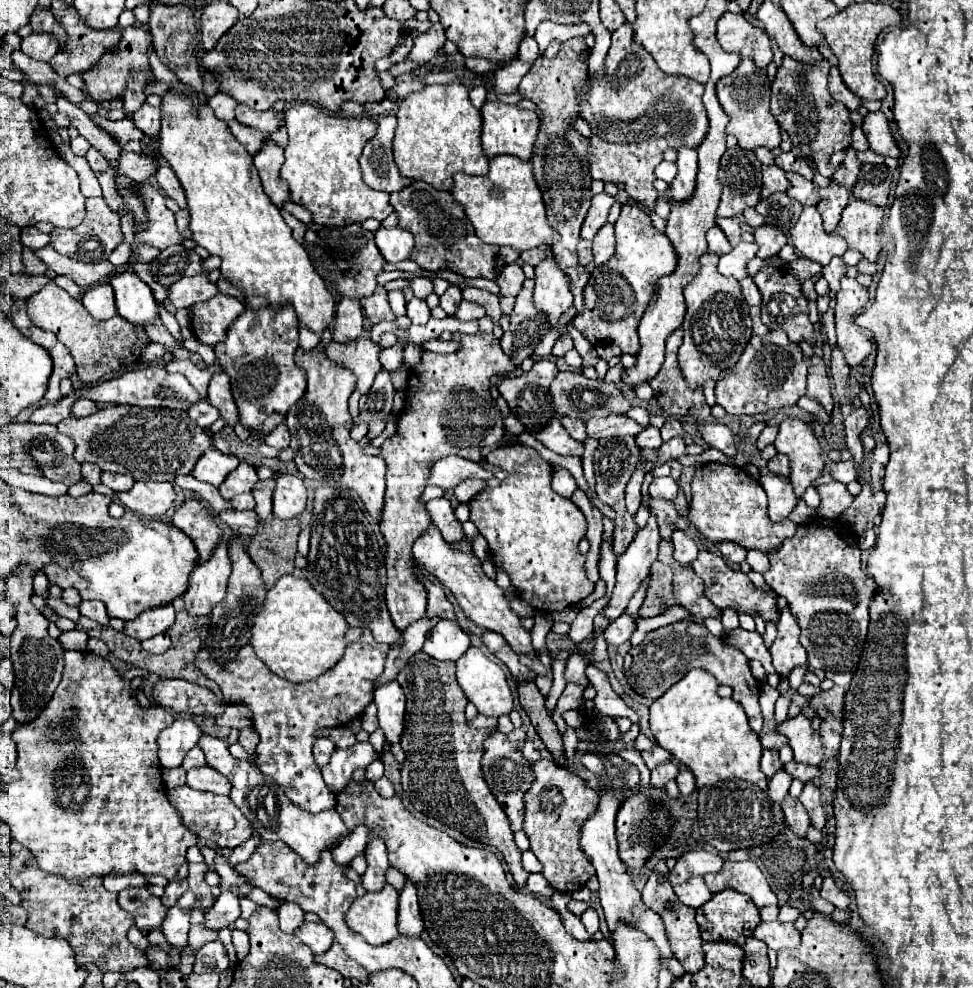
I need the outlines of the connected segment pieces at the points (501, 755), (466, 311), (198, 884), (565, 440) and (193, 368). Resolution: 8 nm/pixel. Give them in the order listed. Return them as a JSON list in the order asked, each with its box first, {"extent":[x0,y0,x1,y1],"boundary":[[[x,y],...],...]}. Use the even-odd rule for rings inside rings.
[{"extent":[482,728,532,832],"boundary":[[[514,728],[510,734],[502,734],[494,730],[484,740],[484,758],[482,758],[482,774],[492,790],[492,794],[498,798],[498,804],[506,812],[512,832],[522,830],[524,824],[524,794],[528,792],[528,786],[532,786],[532,762],[522,756],[526,732],[522,728]]]},{"extent":[454,300,486,322],"boundary":[[[462,300],[462,304],[458,306],[458,312],[454,314],[454,318],[466,322],[466,320],[480,320],[482,316],[486,316],[484,308],[476,302],[468,302],[468,300]]]},{"extent":[188,862,214,908],"boundary":[[[204,862],[200,864],[188,864],[188,884],[190,890],[196,894],[196,908],[212,908],[214,898],[212,898],[212,888],[206,884],[204,874],[206,874],[208,866]]]},{"extent":[532,418,584,456],"boundary":[[[552,418],[552,422],[548,422],[548,426],[544,426],[544,430],[540,430],[536,434],[532,432],[532,436],[560,456],[582,456],[584,454],[584,444],[580,444],[568,436],[564,426],[560,424],[560,418]]]},{"extent":[164,358,212,398],"boundary":[[[172,358],[172,360],[168,360],[166,362],[166,366],[164,366],[168,372],[180,372],[180,374],[184,374],[186,378],[188,378],[188,382],[200,392],[200,396],[202,398],[206,398],[206,388],[208,388],[208,382],[210,382],[210,378],[212,378],[212,370],[210,368],[206,368],[206,370],[200,370],[190,358],[188,360],[178,360],[178,358]]]}]

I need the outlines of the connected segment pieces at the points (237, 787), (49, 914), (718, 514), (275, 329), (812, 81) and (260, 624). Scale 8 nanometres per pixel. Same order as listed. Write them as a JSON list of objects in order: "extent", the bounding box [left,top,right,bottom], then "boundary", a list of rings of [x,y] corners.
[{"extent":[198,734,350,864],"boundary":[[[204,734],[200,738],[198,746],[206,754],[206,764],[216,768],[220,774],[224,774],[230,780],[230,784],[232,784],[232,790],[230,790],[232,802],[246,814],[246,818],[250,820],[254,830],[264,840],[282,840],[296,854],[300,854],[306,864],[316,864],[318,858],[320,858],[320,852],[324,848],[330,848],[334,840],[346,838],[350,834],[346,824],[342,822],[340,814],[334,808],[324,810],[320,814],[310,814],[306,810],[300,810],[296,804],[288,802],[288,796],[284,794],[284,790],[280,790],[272,778],[268,778],[266,774],[260,774],[258,766],[254,762],[236,760],[228,752],[228,746],[222,740]]]},{"extent":[8,840,148,972],"boundary":[[[12,840],[8,878],[22,896],[22,908],[28,910],[30,918],[26,922],[26,928],[40,936],[68,940],[76,952],[76,962],[80,966],[92,962],[102,972],[130,972],[148,964],[144,952],[134,948],[126,938],[128,928],[134,924],[132,914],[120,908],[116,894],[108,892],[102,886],[102,878],[66,882],[60,876],[40,870],[32,852],[16,840]]]},{"extent":[686,462,796,554],"boundary":[[[718,462],[696,468],[692,478],[692,502],[686,520],[694,524],[710,542],[732,540],[746,550],[756,548],[764,554],[778,548],[782,540],[792,538],[796,532],[796,524],[790,520],[782,520],[778,524],[768,520],[766,493],[759,482],[752,480],[738,466]]]},{"extent":[214,304,306,430],"boundary":[[[284,304],[284,308],[274,308],[274,306],[266,306],[260,310],[246,308],[228,328],[226,340],[214,346],[220,366],[226,370],[226,374],[232,380],[232,394],[240,410],[240,422],[246,428],[254,430],[274,412],[284,416],[290,410],[290,406],[294,406],[302,398],[306,390],[306,374],[304,370],[294,366],[296,348],[298,348],[298,318],[292,304]]]},{"extent":[772,56,852,178],"boundary":[[[784,56],[782,66],[778,68],[776,80],[772,82],[772,116],[792,138],[792,144],[800,150],[800,154],[816,164],[816,170],[830,178],[832,166],[830,156],[838,150],[844,150],[852,142],[852,120],[850,112],[844,104],[836,102],[828,92],[828,70],[830,64],[820,60],[816,64],[796,62],[794,58]]]},{"extent":[252,576,346,682],"boundary":[[[282,576],[266,594],[266,602],[252,628],[252,646],[258,658],[280,678],[290,682],[308,682],[336,666],[344,654],[346,620],[336,612],[308,580]]]}]

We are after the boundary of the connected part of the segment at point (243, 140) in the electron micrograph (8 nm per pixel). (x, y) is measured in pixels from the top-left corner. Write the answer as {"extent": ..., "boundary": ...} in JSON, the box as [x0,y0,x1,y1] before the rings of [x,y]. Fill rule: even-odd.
{"extent":[228,120,268,156],"boundary":[[[230,120],[228,122],[232,134],[238,138],[238,142],[254,156],[260,152],[260,146],[264,146],[264,142],[268,140],[268,134],[260,134],[260,130],[256,128],[250,128],[250,126],[244,126],[236,120]]]}

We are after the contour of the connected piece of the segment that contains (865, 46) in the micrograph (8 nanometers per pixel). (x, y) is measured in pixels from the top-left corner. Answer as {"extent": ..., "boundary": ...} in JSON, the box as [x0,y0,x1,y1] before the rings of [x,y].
{"extent":[818,2,902,100],"boundary":[[[862,2],[862,4],[850,4],[842,12],[838,12],[832,18],[826,18],[818,22],[818,30],[824,34],[824,40],[832,48],[832,52],[838,56],[838,70],[844,80],[844,84],[862,100],[882,100],[886,96],[884,84],[874,76],[872,72],[872,54],[876,46],[878,34],[894,24],[900,24],[902,16],[898,10],[886,4],[874,4],[874,2]]]}

